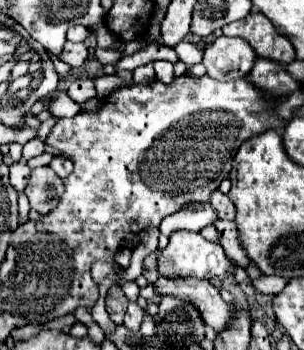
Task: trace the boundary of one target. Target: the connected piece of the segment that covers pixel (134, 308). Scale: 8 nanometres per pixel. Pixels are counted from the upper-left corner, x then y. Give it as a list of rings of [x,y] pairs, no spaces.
[[[129,303],[129,309],[125,313],[125,327],[129,327],[131,331],[137,331],[141,327],[141,321],[143,321],[143,309],[137,305],[137,303]]]

